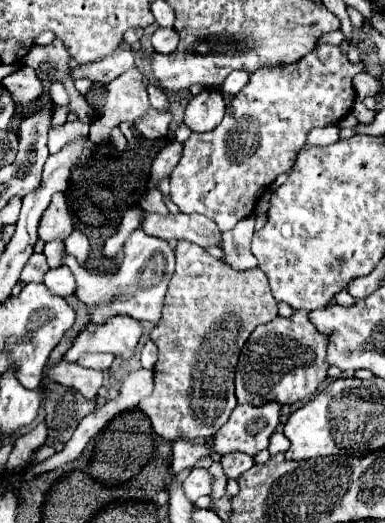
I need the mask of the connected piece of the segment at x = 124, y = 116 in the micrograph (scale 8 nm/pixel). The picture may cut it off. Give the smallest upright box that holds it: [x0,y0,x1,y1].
[89,68,150,144]

